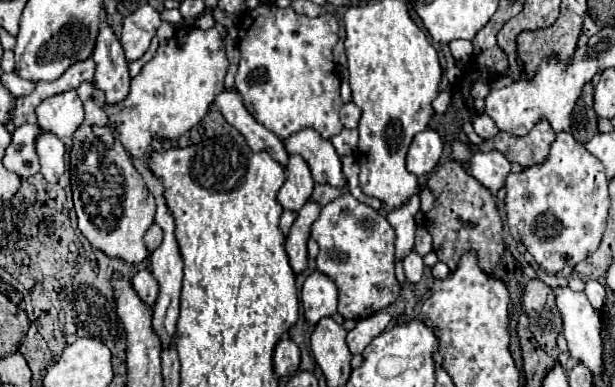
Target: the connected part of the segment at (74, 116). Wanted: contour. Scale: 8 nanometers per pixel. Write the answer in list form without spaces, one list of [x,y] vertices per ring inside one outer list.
[[[65,91],[47,97],[35,109],[41,129],[53,131],[59,139],[67,141],[83,121],[83,105],[75,91]]]

